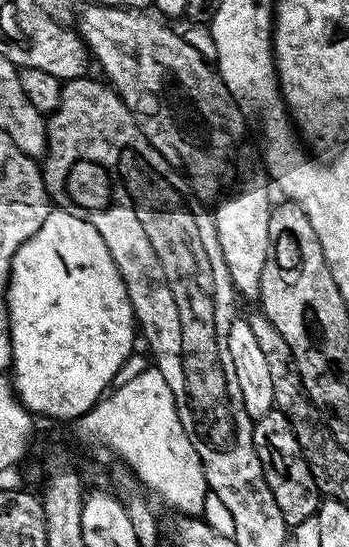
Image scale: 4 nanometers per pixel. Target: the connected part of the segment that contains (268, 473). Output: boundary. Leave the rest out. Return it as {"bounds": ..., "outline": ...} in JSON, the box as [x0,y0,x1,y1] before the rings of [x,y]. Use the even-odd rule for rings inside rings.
{"bounds":[253,408,321,528],"outline":[[[272,408],[265,412],[265,416],[254,419],[253,444],[257,448],[265,480],[273,492],[273,500],[277,500],[277,508],[281,508],[281,516],[285,516],[288,527],[294,528],[303,520],[318,515],[321,495],[313,480],[313,472],[309,472],[309,464],[305,464],[305,456],[297,444],[293,424],[289,424],[287,417]]]}

